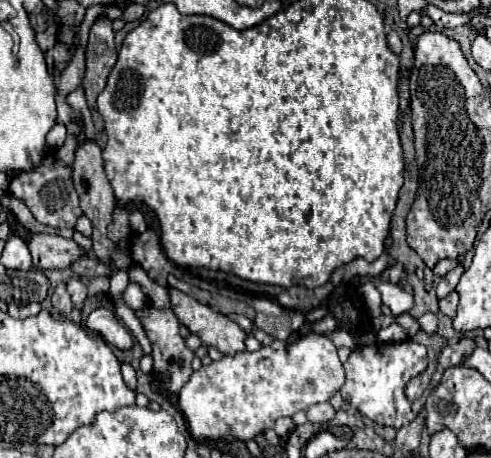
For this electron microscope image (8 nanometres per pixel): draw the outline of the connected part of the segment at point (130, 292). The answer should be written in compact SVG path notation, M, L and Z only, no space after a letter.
M135 282L127 286L127 290L125 290L123 298L125 298L125 302L127 302L127 306L129 306L131 310L143 308L143 304L145 304L145 294L141 292L141 286L139 286L139 284L135 284Z

